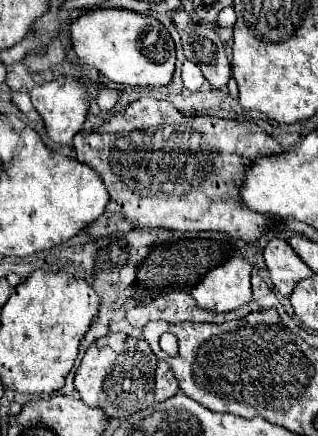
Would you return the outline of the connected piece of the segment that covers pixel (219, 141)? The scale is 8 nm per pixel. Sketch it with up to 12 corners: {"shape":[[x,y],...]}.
{"shape":[[141,98],[73,138],[111,194],[95,238],[161,226],[255,242],[255,122]]}

